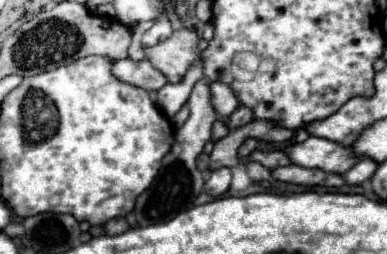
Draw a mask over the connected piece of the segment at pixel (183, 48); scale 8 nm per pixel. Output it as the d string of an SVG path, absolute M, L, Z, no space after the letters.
M179 28L171 34L169 40L153 48L145 48L145 54L147 54L147 60L167 78L167 82L177 84L183 80L189 66L199 54L197 42L199 42L199 36L195 30Z

